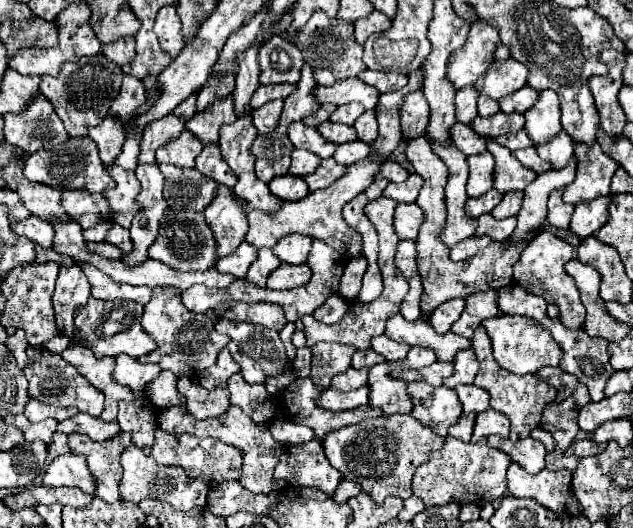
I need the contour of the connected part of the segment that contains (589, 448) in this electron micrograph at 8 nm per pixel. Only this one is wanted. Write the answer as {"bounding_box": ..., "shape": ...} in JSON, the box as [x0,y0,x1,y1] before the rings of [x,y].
{"bounding_box":[566,438,606,458],"shape":[[[584,438],[584,440],[574,440],[574,442],[570,444],[570,448],[566,450],[566,454],[574,454],[574,456],[578,456],[578,458],[584,458],[584,456],[596,456],[596,454],[600,454],[604,448],[606,448],[606,444],[594,444],[592,440]]]}

